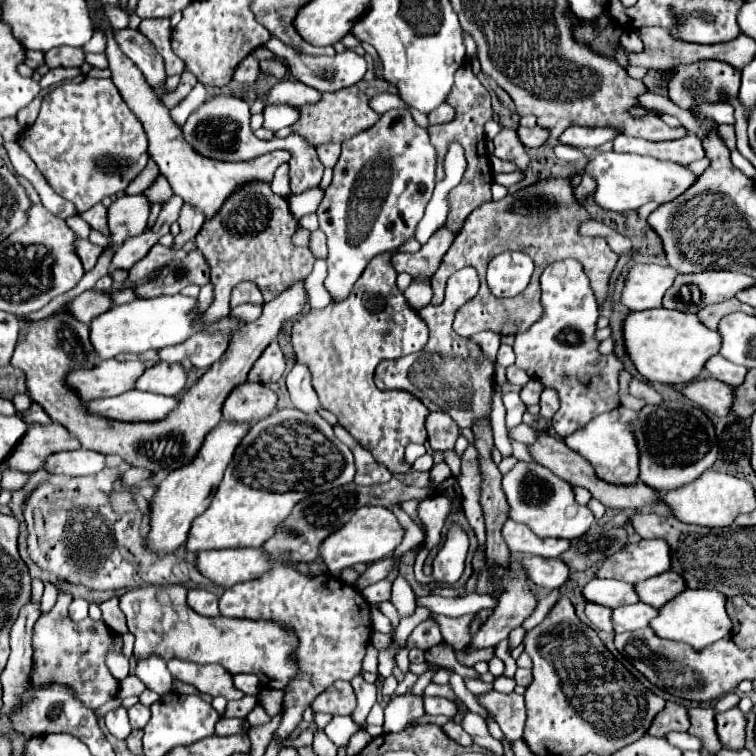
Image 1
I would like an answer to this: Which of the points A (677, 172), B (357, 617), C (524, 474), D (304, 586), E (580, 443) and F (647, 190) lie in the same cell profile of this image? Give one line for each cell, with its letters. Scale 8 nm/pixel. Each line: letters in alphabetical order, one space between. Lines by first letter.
A F
B D
C
E

